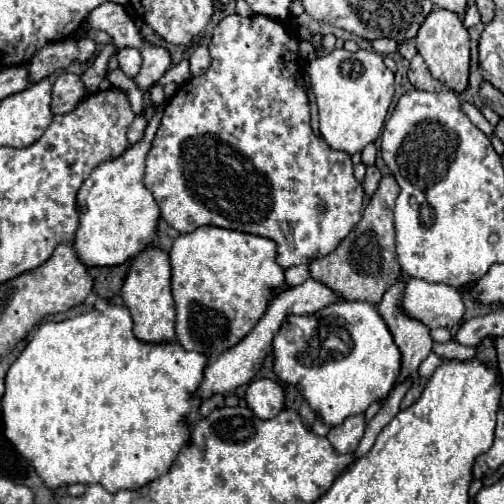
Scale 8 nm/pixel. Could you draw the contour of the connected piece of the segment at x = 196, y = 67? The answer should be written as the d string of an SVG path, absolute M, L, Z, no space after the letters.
M198 46L192 56L190 56L190 74L192 76L200 76L208 70L208 64L210 64L210 54L208 54L208 48L206 46Z

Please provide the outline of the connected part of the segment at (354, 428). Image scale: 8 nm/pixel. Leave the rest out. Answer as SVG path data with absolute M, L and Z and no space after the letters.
M356 414L346 418L342 424L332 426L328 432L328 440L340 454L354 452L360 444L360 438L364 436L364 430L366 430L366 418L364 414Z

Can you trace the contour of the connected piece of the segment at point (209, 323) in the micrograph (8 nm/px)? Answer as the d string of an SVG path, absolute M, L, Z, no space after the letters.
M200 226L190 234L180 234L172 244L170 264L172 296L176 302L176 338L184 350L196 350L208 360L236 346L258 324L276 288L284 282L284 270L276 264L274 240L218 226Z

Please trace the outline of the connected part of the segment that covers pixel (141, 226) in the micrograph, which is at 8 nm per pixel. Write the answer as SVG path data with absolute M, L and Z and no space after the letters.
M165 106L158 109L144 132L144 138L132 144L122 156L96 166L78 192L80 226L74 236L74 248L86 266L118 266L134 258L158 240L160 206L144 186L146 156L152 148Z

